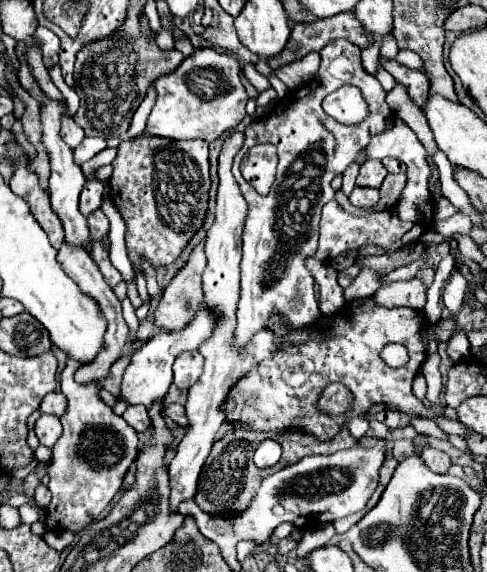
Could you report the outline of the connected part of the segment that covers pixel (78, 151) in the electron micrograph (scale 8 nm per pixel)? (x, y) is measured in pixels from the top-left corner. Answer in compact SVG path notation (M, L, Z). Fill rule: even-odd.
M85 138L75 150L73 150L73 154L75 154L75 164L85 164L89 158L93 158L97 152L101 152L101 150L105 150L107 148L107 142L105 142L105 138Z

